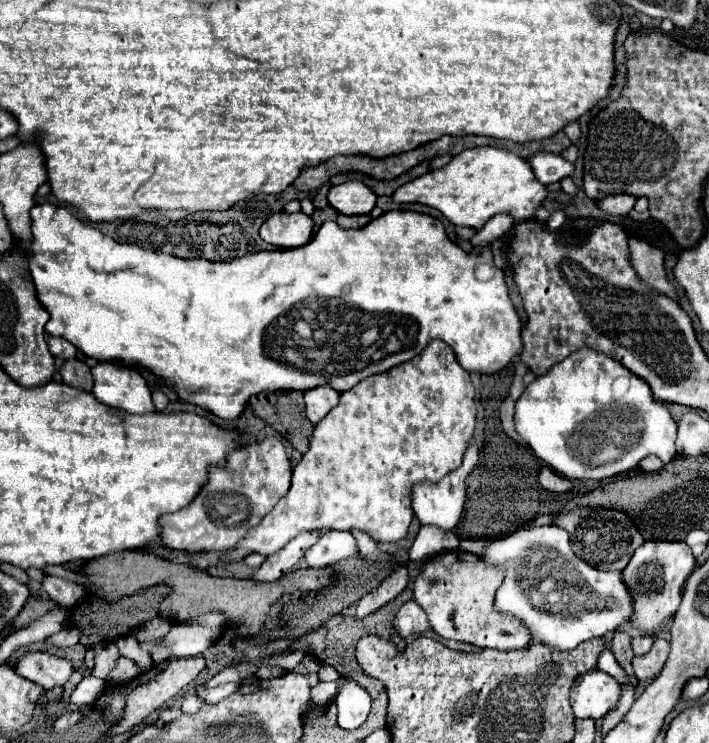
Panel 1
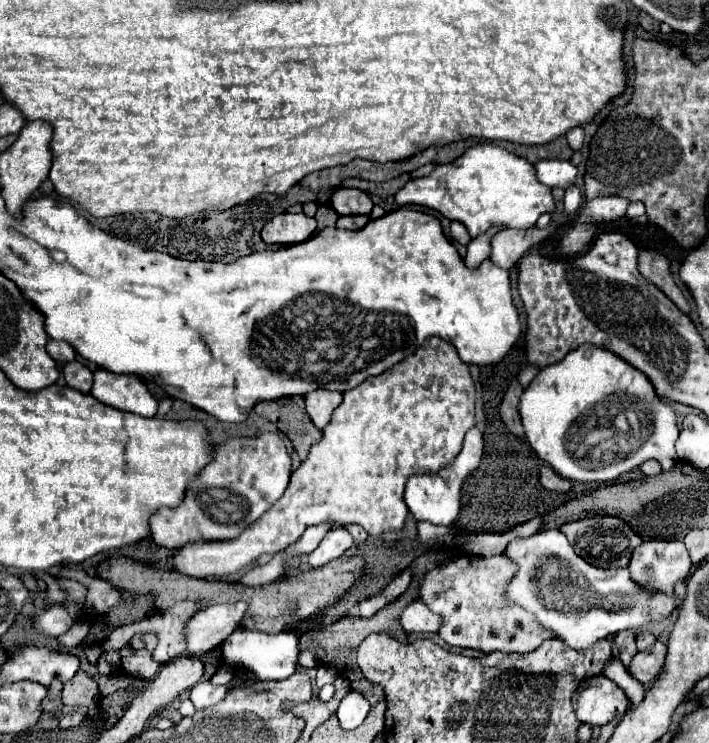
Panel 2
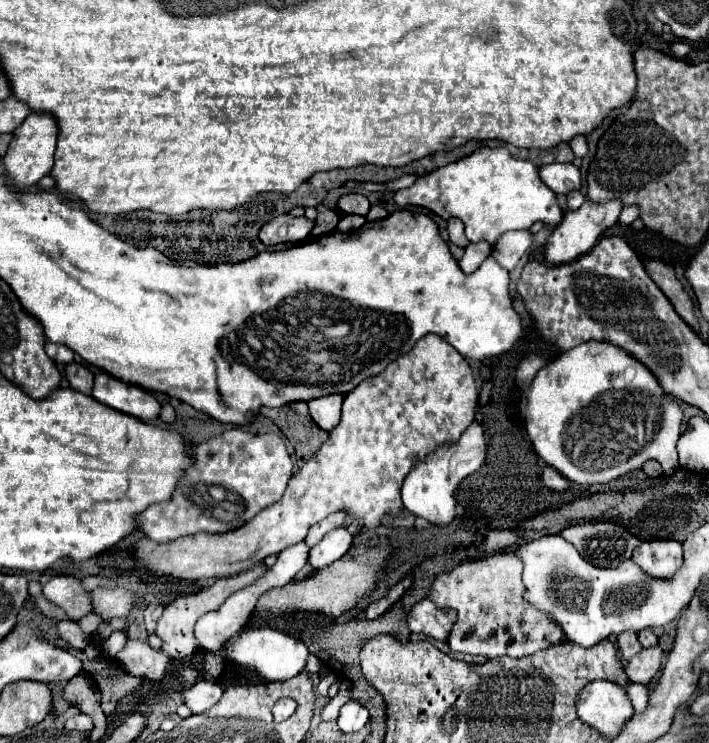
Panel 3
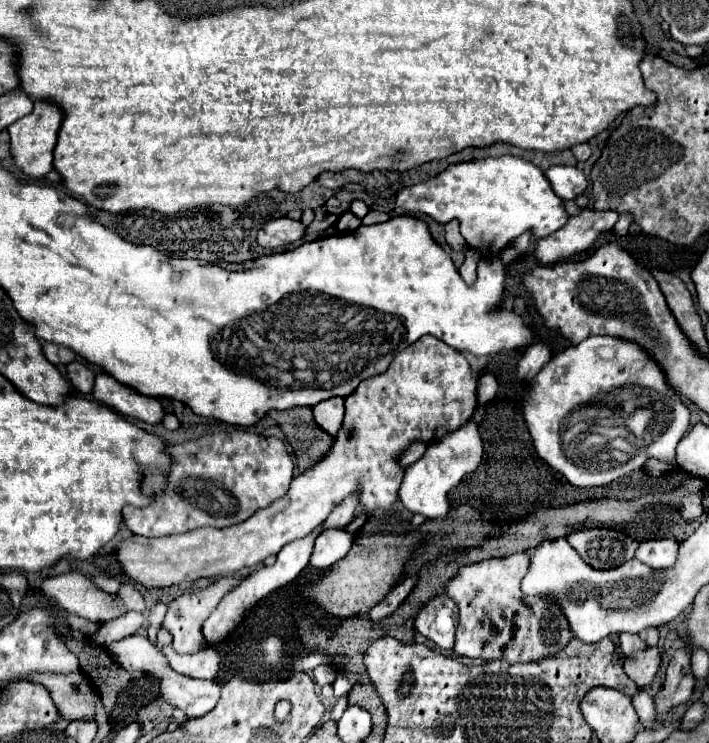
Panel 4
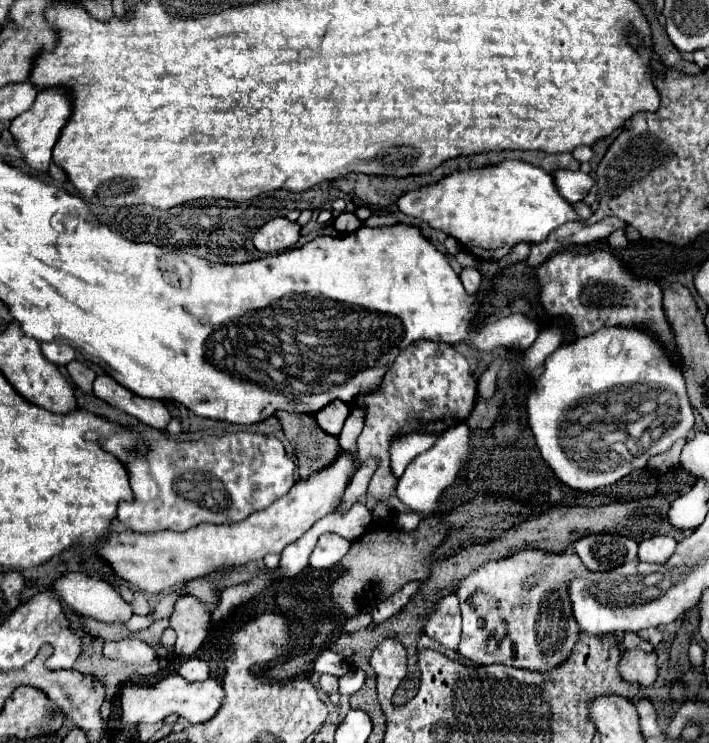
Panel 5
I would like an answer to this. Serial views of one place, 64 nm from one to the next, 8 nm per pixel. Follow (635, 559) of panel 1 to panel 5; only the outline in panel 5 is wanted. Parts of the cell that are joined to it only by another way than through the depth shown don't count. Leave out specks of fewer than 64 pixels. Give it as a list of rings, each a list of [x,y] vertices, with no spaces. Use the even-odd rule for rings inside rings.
[[[654,536],[648,538],[644,542],[640,542],[638,546],[638,558],[642,562],[656,562],[656,564],[664,564],[676,550],[676,540],[670,536]]]

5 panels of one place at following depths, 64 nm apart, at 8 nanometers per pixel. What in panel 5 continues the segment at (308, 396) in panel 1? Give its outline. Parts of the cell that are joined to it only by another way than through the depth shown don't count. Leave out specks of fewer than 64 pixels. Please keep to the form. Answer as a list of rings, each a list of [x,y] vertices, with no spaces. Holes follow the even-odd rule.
[[[336,400],[336,402],[332,402],[332,404],[326,404],[324,410],[316,412],[314,416],[316,416],[318,426],[320,426],[324,432],[328,432],[328,434],[334,436],[334,434],[340,434],[342,426],[344,426],[344,422],[346,422],[346,418],[348,418],[348,414],[350,414],[348,404],[342,402],[342,400]]]

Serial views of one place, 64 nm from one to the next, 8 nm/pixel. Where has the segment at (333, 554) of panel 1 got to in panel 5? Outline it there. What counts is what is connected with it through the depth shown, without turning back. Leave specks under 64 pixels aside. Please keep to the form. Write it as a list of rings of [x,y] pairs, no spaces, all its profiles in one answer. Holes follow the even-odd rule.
[[[324,534],[320,536],[312,556],[310,556],[310,566],[312,568],[332,568],[336,566],[342,556],[348,552],[350,548],[350,540],[344,540],[342,536],[336,534]]]

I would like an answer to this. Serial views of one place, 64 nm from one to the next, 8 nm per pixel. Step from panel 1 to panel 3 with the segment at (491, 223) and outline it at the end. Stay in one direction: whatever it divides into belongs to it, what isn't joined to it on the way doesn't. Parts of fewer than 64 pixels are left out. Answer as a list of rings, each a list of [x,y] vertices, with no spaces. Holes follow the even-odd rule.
[[[480,240],[480,242],[476,242],[476,244],[470,244],[470,246],[466,248],[462,260],[460,260],[460,268],[462,268],[466,274],[474,272],[474,270],[490,256],[490,252],[492,252],[492,246],[490,246],[488,242],[484,242],[484,240]]]

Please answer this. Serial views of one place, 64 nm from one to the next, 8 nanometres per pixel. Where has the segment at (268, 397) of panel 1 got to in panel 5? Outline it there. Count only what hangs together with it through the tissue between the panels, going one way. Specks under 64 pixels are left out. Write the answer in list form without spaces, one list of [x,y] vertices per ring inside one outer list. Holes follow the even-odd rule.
[[[278,410],[274,416],[280,420],[284,436],[296,452],[300,478],[308,478],[308,474],[322,470],[338,456],[338,438],[328,436],[322,428],[318,428],[312,414]]]

